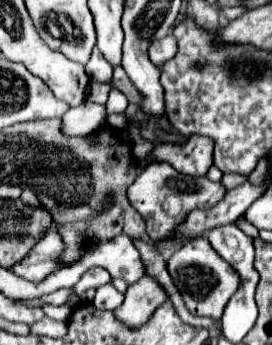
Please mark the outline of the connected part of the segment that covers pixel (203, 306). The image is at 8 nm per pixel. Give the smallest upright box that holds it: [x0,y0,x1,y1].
[168,238,240,318]

